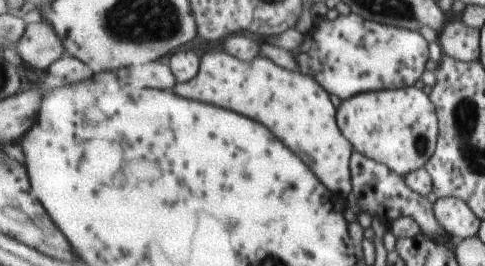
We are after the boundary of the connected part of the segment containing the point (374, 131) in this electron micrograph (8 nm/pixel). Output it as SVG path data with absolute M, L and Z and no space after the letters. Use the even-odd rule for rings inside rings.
M414 86L354 95L341 101L337 120L355 150L404 177L429 163L440 132L437 108L430 95Z

